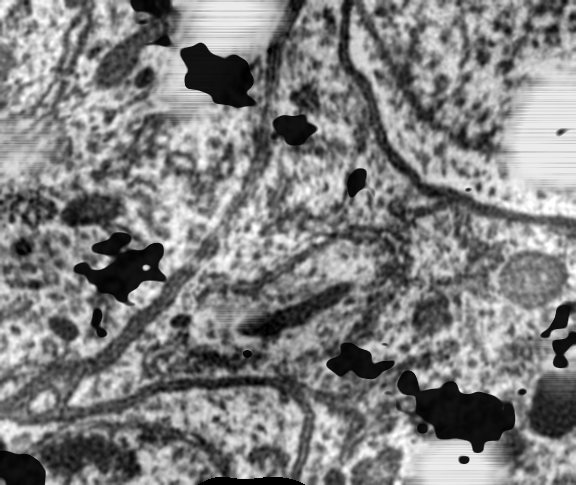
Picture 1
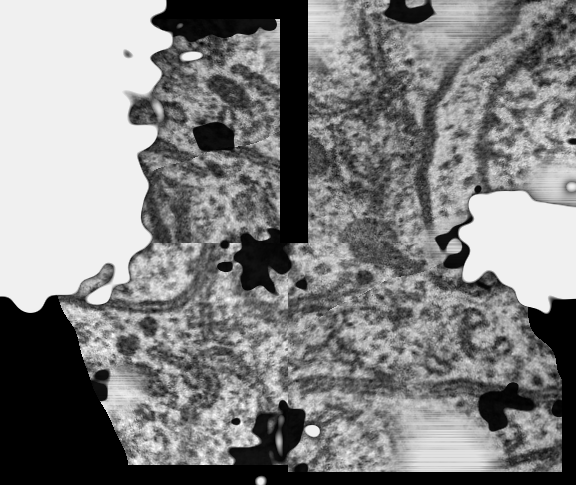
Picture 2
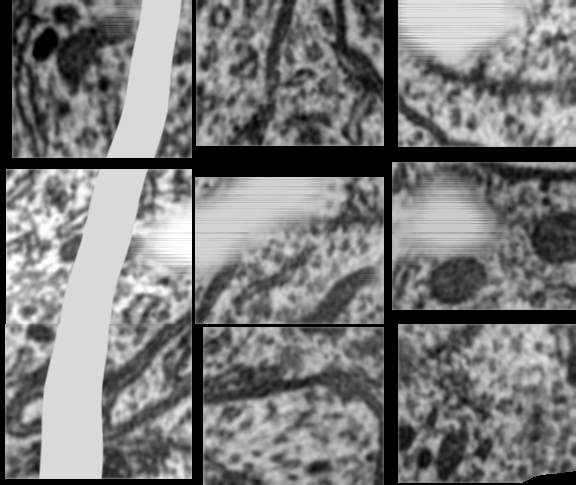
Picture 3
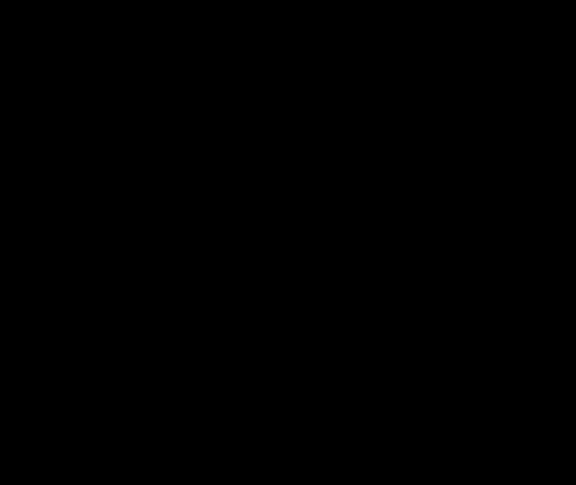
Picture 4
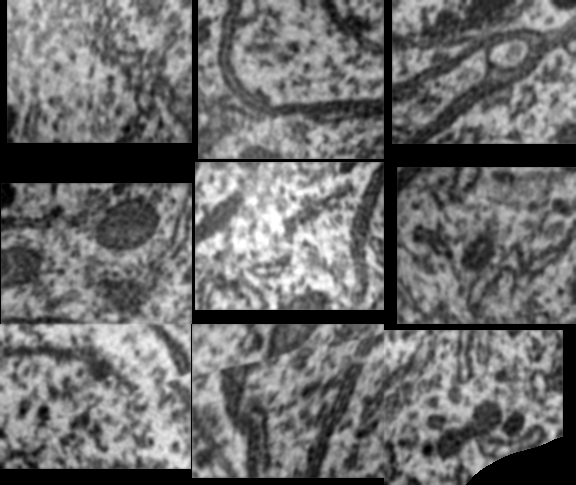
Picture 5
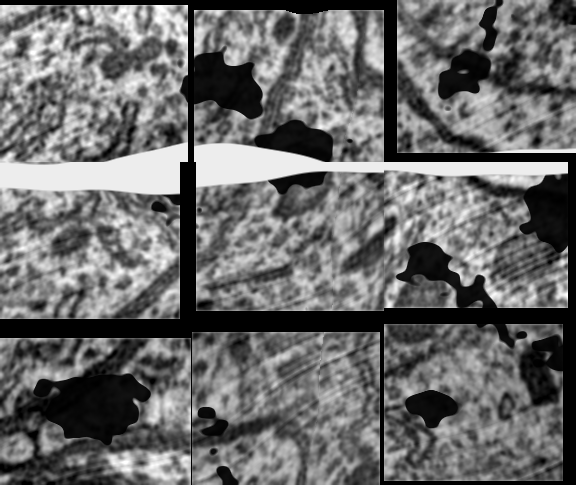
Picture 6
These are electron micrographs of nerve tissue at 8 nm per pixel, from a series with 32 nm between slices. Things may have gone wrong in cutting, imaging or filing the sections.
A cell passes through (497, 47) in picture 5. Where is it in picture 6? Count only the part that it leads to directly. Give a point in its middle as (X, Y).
(17, 449)

